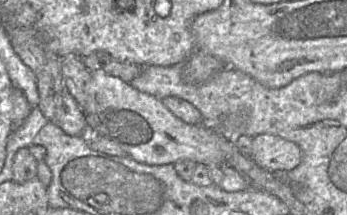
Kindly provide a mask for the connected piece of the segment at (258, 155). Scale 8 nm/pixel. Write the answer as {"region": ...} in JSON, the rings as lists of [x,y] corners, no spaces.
{"region":[[[259,134],[253,137],[251,159],[270,172],[287,172],[300,164],[301,150],[278,135]]]}

